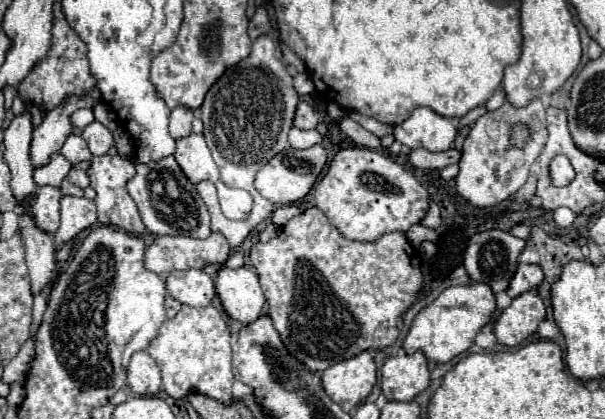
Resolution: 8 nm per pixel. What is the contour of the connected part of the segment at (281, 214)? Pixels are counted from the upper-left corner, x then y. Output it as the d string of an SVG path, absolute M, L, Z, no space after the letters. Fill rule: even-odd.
M280 206L280 208L276 208L274 210L274 214L272 214L272 222L276 224L276 226L284 226L290 218L294 218L296 214L300 214L300 208L296 208L296 206Z

